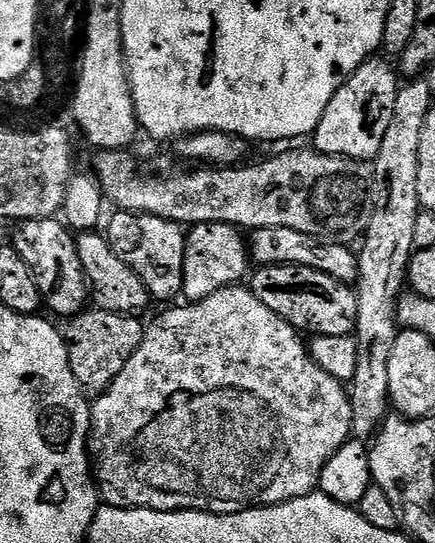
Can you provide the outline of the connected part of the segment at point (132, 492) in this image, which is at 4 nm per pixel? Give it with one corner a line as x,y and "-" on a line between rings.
246,286
226,287
221,289
221,293
213,293
213,297
205,297
205,301
200,303
187,303
182,305
183,307
175,306
179,305
168,306
171,308
164,315
157,316
152,323
149,323
149,326
143,332
143,340
137,349
137,353
133,353
133,357
129,357
129,365
125,365
125,369
121,369
121,373
117,373
113,385
109,385
107,392
98,396
91,403
91,432
87,435
87,450
89,452
89,462
93,468
93,478
97,484
97,490
102,502
109,507
140,507
141,509
153,509
154,511
208,511
217,515
248,507
272,507
278,503
288,503
294,499
300,499
312,494
319,486
319,478
327,462
334,457
337,449
341,449
352,438
351,422
353,421
353,409
351,408
351,397
348,388
344,384
337,382
333,377
329,377
329,373
325,373
325,369
321,369
321,365
317,365
313,361
304,336
296,331
293,324
282,319
277,313
273,313
273,309
269,309
261,301
257,301
255,294

